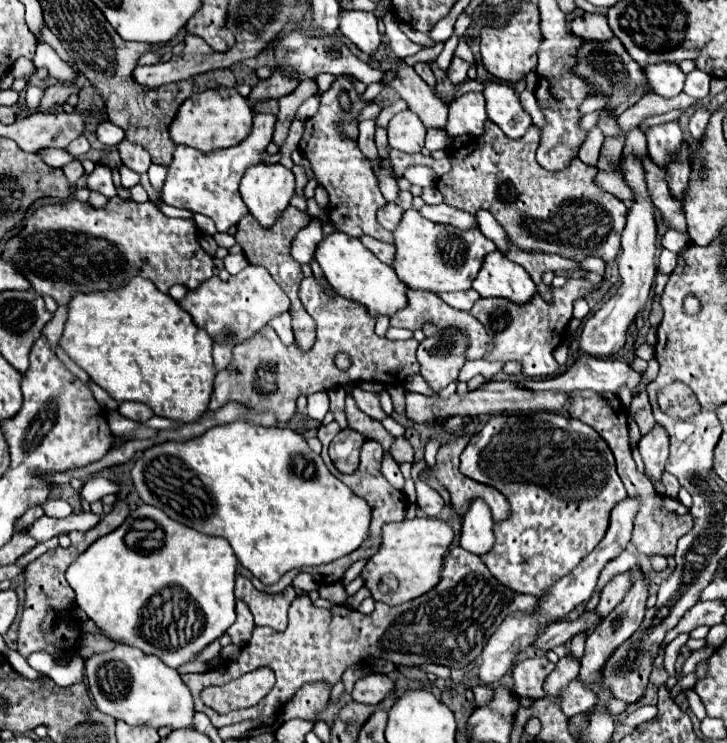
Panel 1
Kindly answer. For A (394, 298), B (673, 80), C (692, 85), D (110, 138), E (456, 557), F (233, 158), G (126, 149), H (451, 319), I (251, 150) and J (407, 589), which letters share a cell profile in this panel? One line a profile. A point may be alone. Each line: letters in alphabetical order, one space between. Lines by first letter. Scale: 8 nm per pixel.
A
B
C
D
E
F I
G
H
J

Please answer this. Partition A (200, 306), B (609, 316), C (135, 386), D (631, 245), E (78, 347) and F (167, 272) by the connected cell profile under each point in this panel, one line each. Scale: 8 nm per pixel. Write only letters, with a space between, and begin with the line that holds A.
A
B D
C E
F

